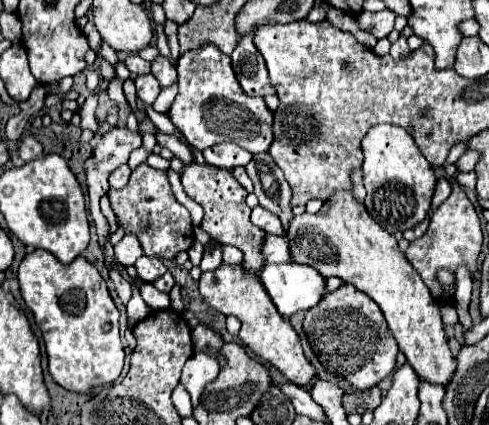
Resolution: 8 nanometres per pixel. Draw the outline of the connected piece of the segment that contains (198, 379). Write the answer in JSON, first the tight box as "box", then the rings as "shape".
{"box":[180,352,220,406],"shape":[[[194,352],[190,356],[190,360],[184,364],[180,382],[188,390],[194,406],[200,404],[204,388],[218,378],[218,372],[220,372],[220,368],[218,368],[216,358],[202,354],[202,352]]]}

